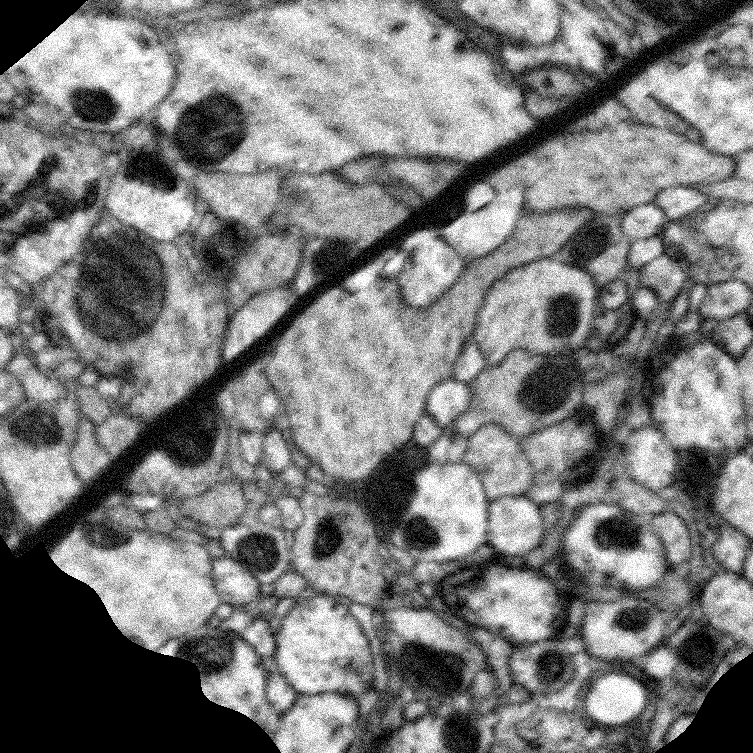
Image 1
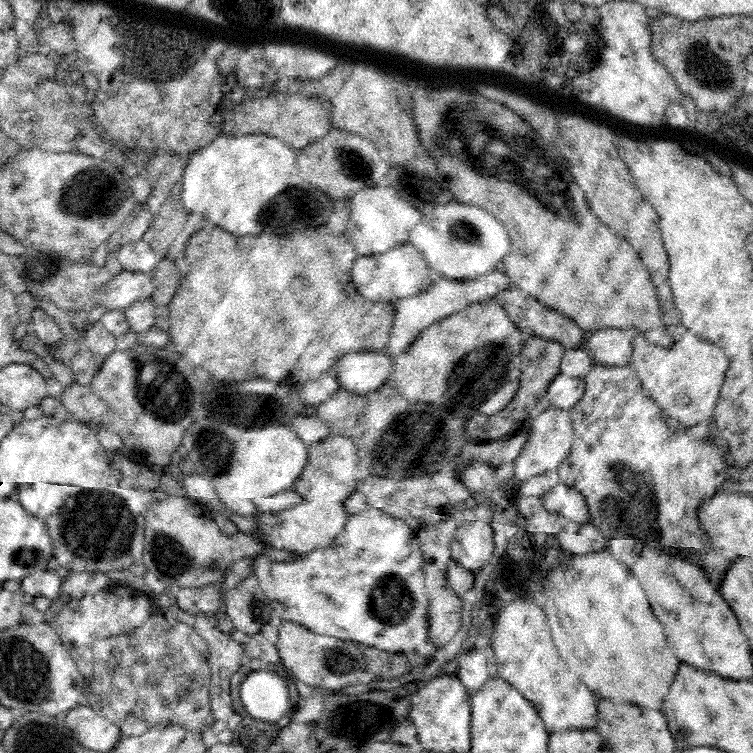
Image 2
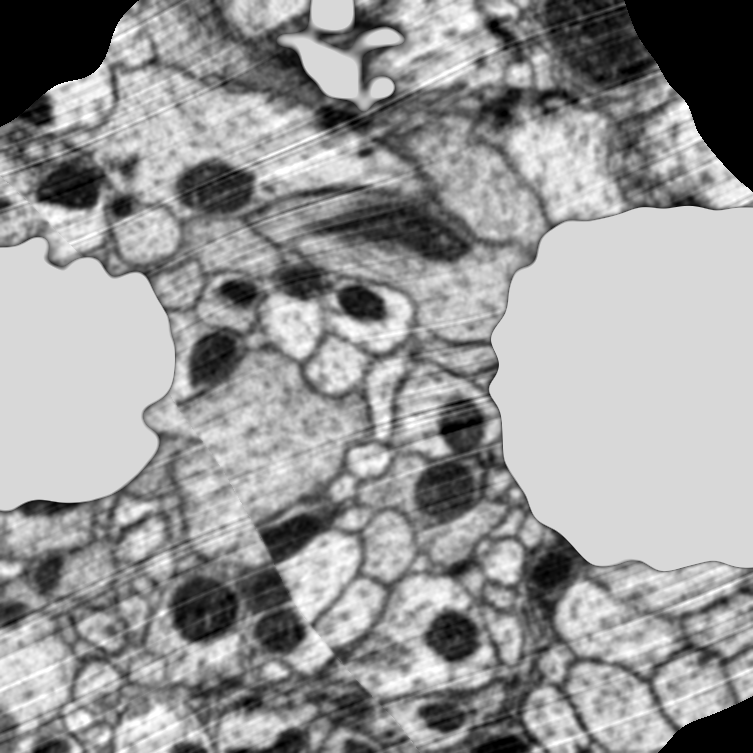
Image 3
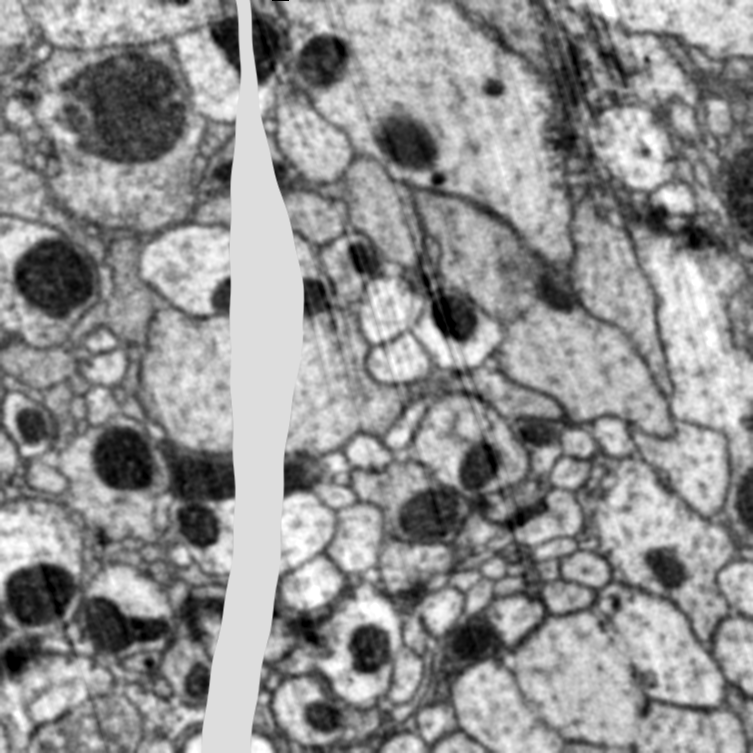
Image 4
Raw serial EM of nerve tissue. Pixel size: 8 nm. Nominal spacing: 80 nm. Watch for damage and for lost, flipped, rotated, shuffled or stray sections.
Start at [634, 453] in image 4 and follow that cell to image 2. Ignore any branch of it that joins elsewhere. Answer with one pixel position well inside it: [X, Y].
[612, 348]

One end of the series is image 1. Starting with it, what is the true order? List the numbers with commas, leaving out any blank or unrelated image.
1, 4, 3, 2

